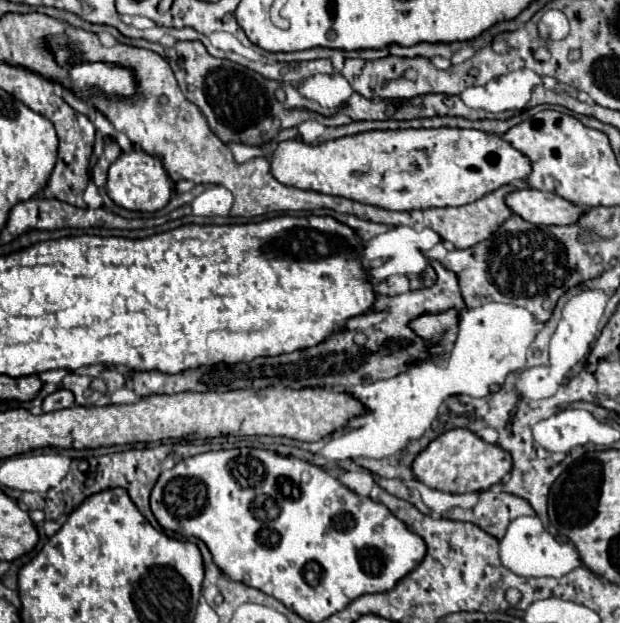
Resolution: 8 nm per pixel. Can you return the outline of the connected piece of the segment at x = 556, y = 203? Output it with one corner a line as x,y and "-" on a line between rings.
533,188
515,190
507,194
505,202
517,216
531,224
573,224
587,210
555,194

